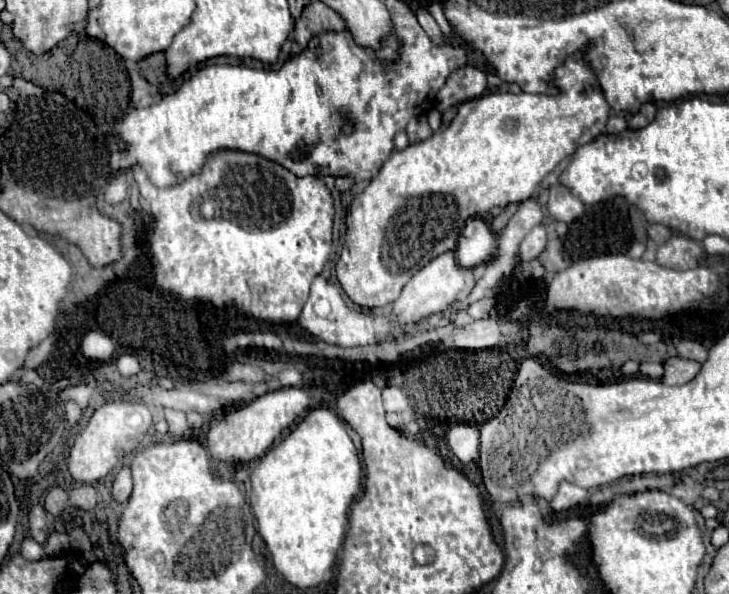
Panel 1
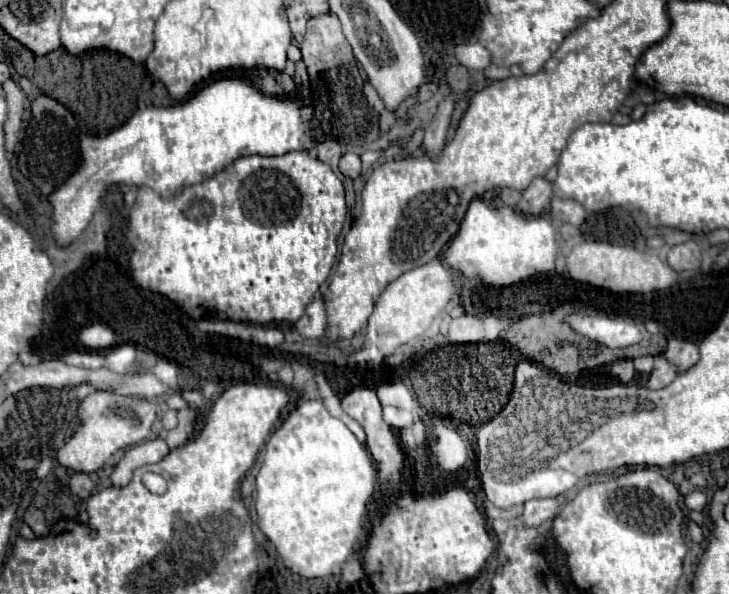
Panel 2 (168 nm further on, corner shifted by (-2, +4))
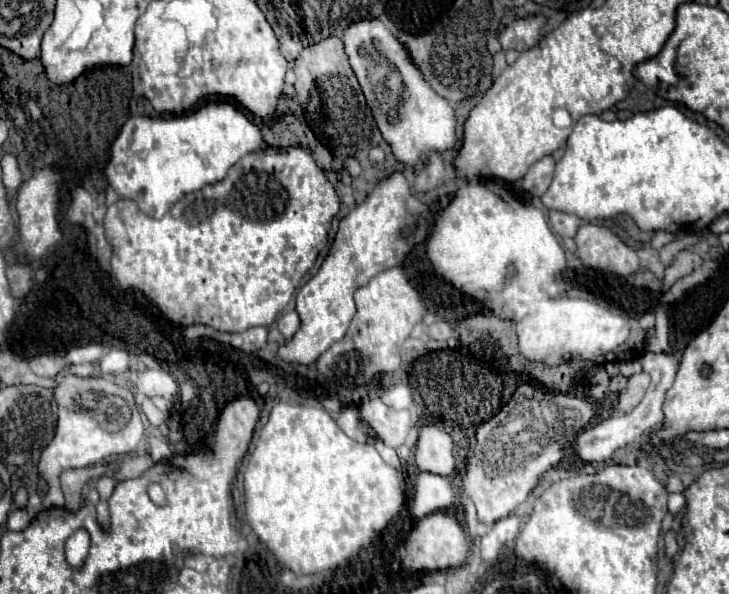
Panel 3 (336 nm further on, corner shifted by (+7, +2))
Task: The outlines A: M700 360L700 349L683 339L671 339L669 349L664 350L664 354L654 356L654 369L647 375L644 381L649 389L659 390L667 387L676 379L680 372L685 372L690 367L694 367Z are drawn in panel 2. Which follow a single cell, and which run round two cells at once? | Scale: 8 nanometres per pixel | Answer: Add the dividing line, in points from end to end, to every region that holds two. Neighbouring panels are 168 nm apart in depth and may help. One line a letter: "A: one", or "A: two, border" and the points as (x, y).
A: two, border (664, 353), (672, 362), (680, 371)

